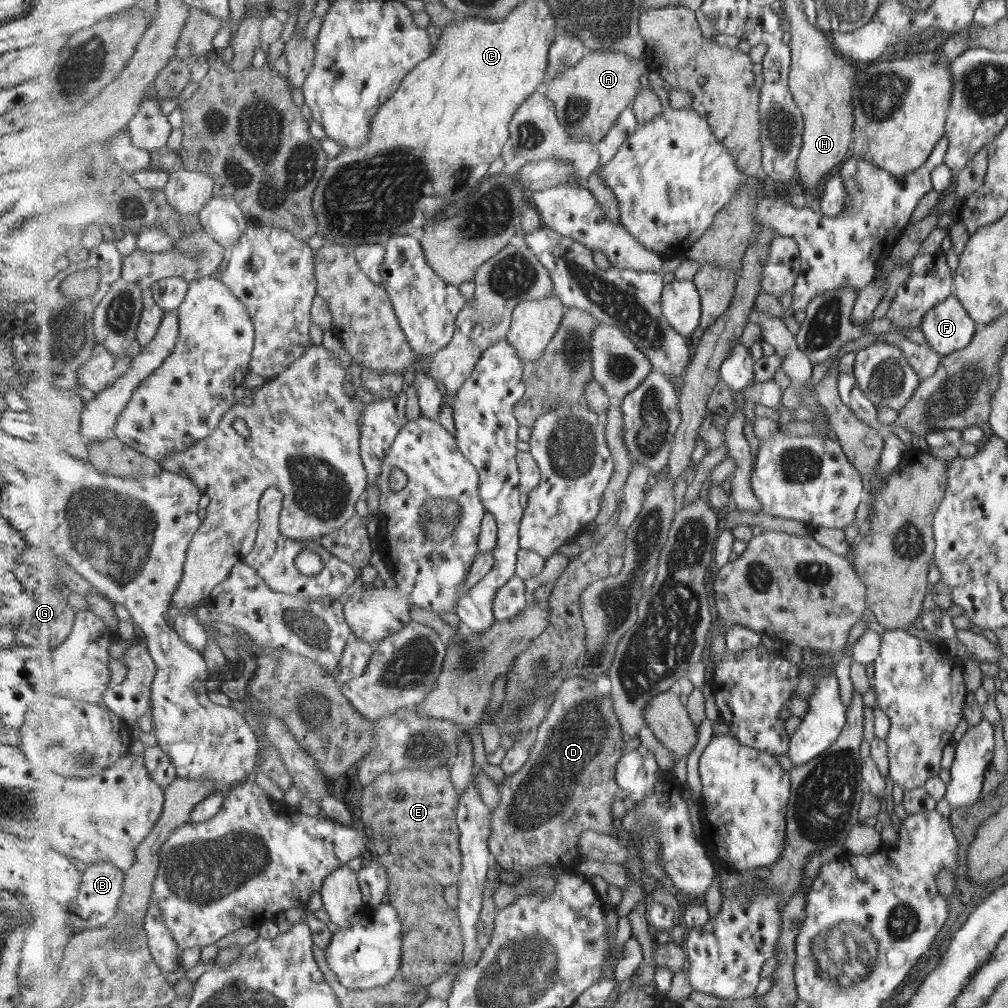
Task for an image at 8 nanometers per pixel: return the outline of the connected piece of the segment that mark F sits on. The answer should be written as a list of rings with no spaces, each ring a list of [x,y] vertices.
[[[954,296],[939,302],[922,318],[920,330],[926,344],[941,357],[965,349],[973,334],[973,321]]]

